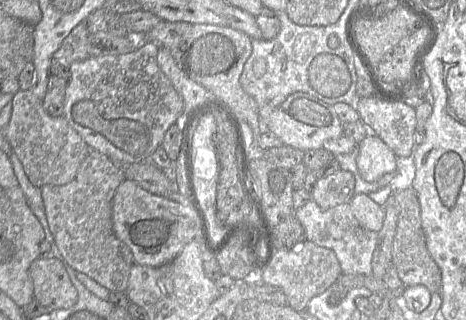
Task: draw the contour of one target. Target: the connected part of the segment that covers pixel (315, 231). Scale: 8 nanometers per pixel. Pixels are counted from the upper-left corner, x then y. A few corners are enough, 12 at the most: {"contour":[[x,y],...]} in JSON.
{"contour":[[348,203],[294,211],[306,241],[331,249],[342,274],[372,275],[378,233]]}

